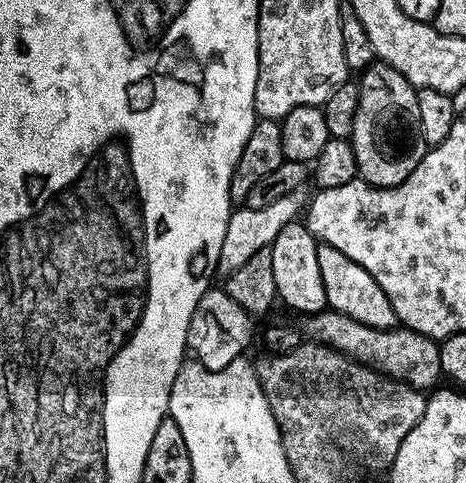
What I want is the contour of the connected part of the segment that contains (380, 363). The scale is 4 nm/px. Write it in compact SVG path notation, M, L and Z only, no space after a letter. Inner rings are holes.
M325 309L319 311L316 315L307 316L303 322L303 334L309 340L325 347L332 347L343 355L347 355L349 359L364 364L365 367L375 367L380 374L397 379L400 383L408 383L412 387L428 393L439 384L436 382L442 379L440 343L431 339L429 335L409 331L403 325L386 331L374 329L362 321L354 321L354 317L346 317L331 309Z

